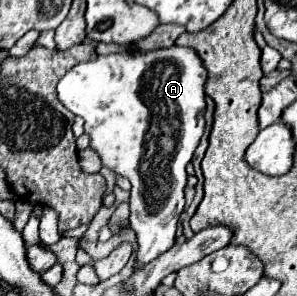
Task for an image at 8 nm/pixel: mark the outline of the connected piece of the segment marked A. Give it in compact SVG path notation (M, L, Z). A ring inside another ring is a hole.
M169 47L169 49L161 49L161 51L149 51L149 53L113 53L113 55L107 55L107 57L97 57L95 61L85 61L85 63L77 63L75 67L69 69L69 73L65 73L57 85L57 95L59 95L59 101L75 115L83 117L85 119L85 133L91 137L91 149L95 149L101 159L103 159L103 165L113 169L115 173L127 177L131 181L131 201L129 201L129 207L131 207L131 217L129 217L129 227L135 231L135 237L137 237L137 253L135 253L135 265L133 265L133 271L139 271L143 269L147 263L151 263L153 259L157 259L159 255L163 255L165 251L169 251L175 243L175 229L177 229L177 219L179 215L183 213L183 207L185 207L185 197L183 197L183 189L187 185L187 163L191 161L199 141L201 141L201 135L203 135L203 127L205 127L205 121L203 121L203 111L205 111L205 93L203 93L203 85L205 85L205 67L203 63L199 61L197 53L195 51L189 51L189 47Z

